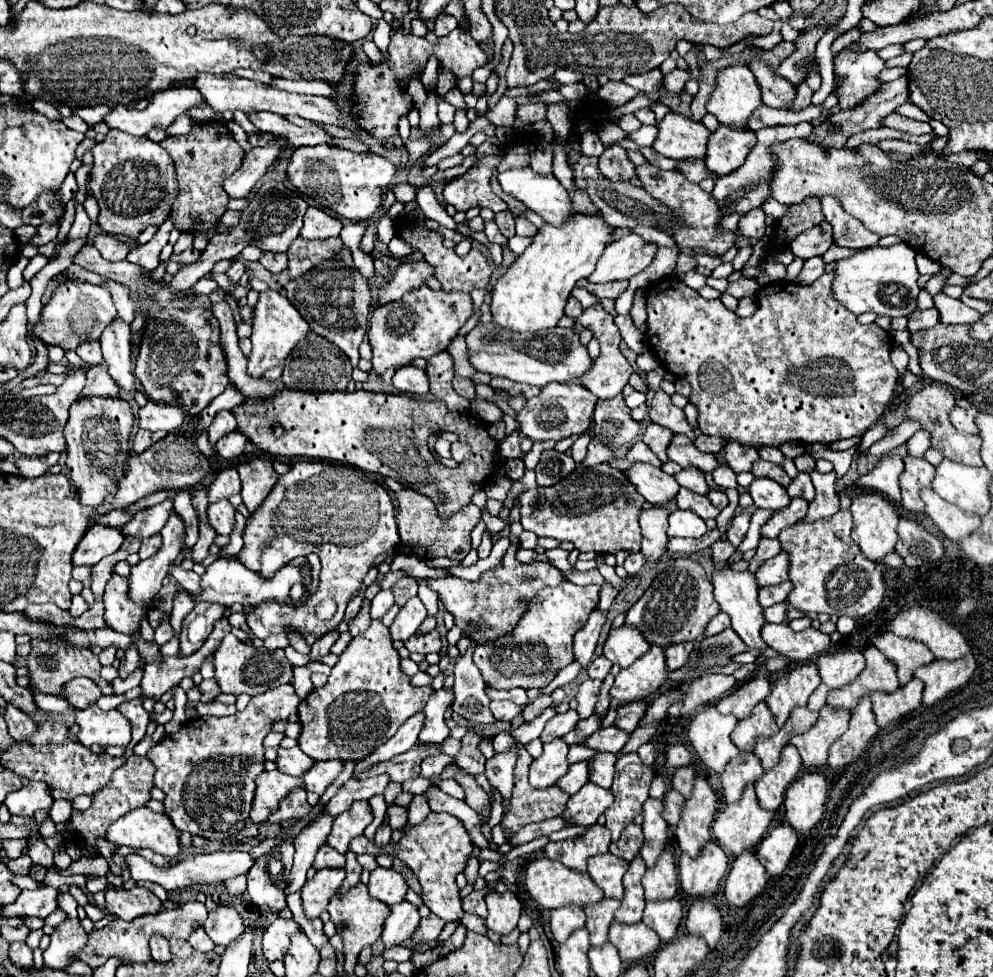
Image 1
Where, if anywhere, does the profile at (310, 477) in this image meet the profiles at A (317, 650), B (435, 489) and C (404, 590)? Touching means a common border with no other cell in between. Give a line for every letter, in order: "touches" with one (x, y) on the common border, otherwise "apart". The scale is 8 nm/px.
A: touches (326, 633)
B: touches (343, 463)
C: apart

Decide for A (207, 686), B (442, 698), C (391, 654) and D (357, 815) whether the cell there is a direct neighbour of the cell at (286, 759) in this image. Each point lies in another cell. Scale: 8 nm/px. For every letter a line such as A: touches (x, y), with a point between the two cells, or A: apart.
A: apart
B: apart
C: touches (306, 753)
D: apart

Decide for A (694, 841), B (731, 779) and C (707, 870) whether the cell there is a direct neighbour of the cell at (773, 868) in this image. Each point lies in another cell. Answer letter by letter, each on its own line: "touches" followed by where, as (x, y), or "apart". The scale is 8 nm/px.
A: apart
B: apart
C: apart

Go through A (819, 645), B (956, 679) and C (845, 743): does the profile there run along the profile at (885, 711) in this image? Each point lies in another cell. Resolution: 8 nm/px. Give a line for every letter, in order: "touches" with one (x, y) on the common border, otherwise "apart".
A: apart
B: touches (923, 689)
C: touches (873, 713)

